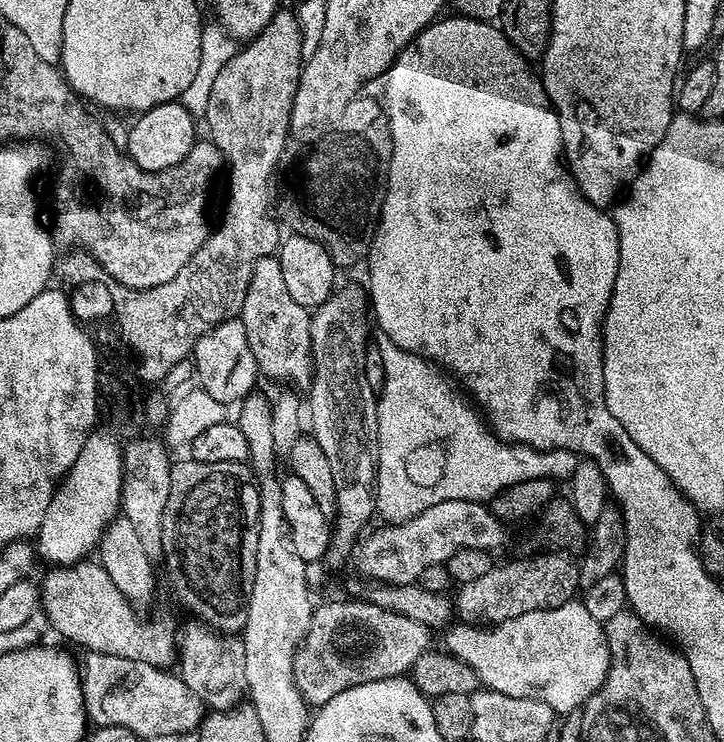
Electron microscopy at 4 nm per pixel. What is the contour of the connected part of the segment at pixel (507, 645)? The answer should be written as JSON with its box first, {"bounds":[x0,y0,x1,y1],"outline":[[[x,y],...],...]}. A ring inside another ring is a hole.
{"bounds":[443,598,610,714],"outline":[[[576,598],[556,609],[534,610],[518,618],[510,618],[501,624],[476,627],[456,622],[443,633],[443,651],[456,656],[470,670],[487,691],[510,694],[510,698],[534,698],[546,702],[553,713],[563,714],[583,709],[584,704],[602,686],[610,662],[608,643],[604,637],[604,625],[595,620],[586,606]]]}

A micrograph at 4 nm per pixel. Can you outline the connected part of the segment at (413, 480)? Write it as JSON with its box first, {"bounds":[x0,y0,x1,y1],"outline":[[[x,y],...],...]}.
{"bounds":[374,334,577,524],"outline":[[[380,334],[374,343],[381,348],[385,366],[385,384],[376,398],[378,418],[378,466],[376,467],[376,512],[385,516],[388,524],[401,524],[438,502],[451,500],[491,501],[506,486],[536,478],[568,482],[576,468],[577,457],[561,448],[541,450],[525,444],[509,444],[501,440],[486,423],[473,401],[454,383],[440,365],[424,356],[394,346],[390,338]]]}

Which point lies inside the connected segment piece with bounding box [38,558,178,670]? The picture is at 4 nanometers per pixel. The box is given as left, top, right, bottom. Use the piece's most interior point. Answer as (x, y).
(80, 601)

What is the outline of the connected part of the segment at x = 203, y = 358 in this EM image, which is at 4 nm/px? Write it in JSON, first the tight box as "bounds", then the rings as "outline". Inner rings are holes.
{"bounds":[190,318,261,406],"outline":[[[239,318],[222,322],[214,326],[214,330],[199,336],[192,348],[190,360],[196,363],[199,387],[210,394],[210,398],[225,406],[239,405],[247,396],[253,395],[256,376],[261,375],[260,367],[254,363],[252,351],[246,342],[246,326],[242,326]]]}

